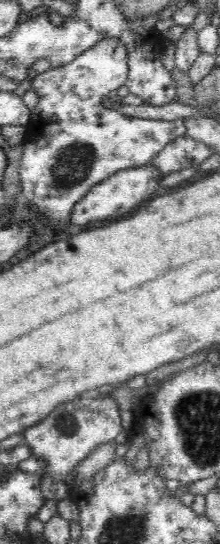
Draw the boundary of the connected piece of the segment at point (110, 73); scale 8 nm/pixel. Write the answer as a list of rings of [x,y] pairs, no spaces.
[[[106,38],[78,56],[71,64],[52,67],[34,76],[31,88],[39,95],[39,103],[30,114],[28,135],[23,143],[22,162],[18,168],[21,199],[31,206],[35,218],[52,226],[66,224],[75,204],[101,181],[118,171],[148,164],[162,149],[180,136],[186,135],[182,119],[156,120],[149,117],[124,116],[117,110],[107,109],[100,101],[112,90],[127,82],[128,52],[121,40]]]

